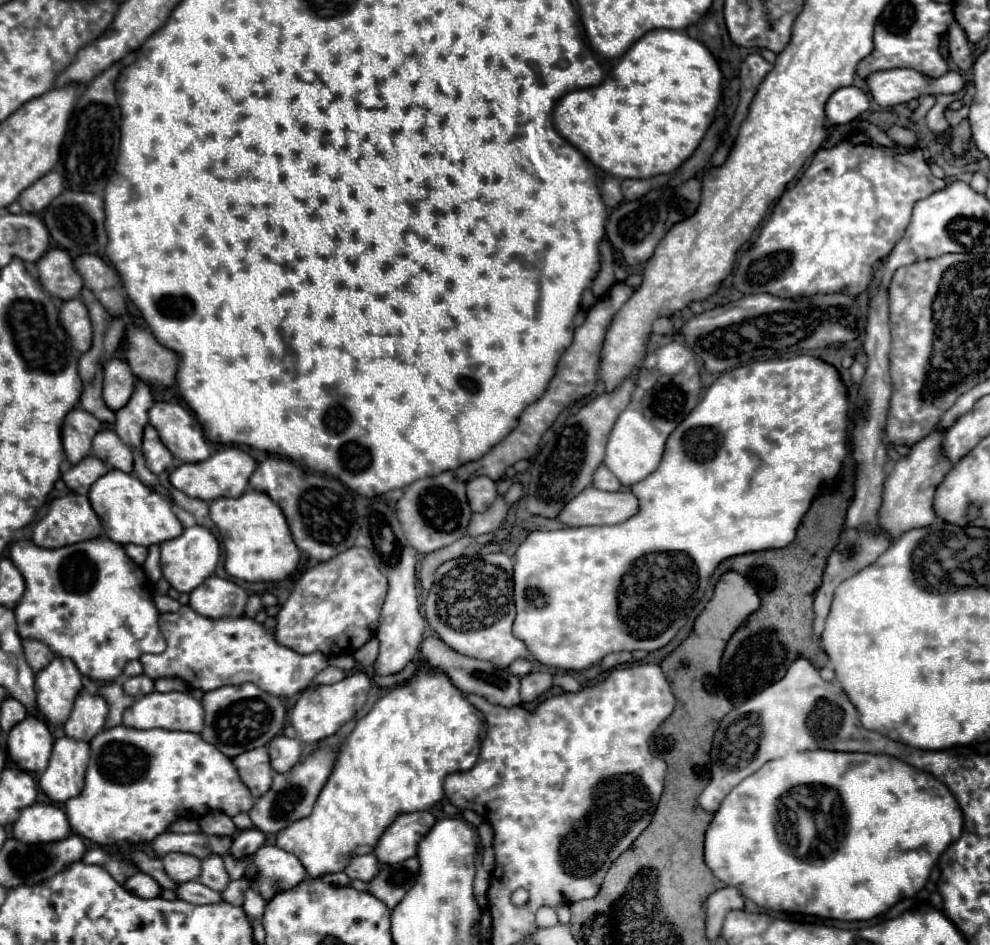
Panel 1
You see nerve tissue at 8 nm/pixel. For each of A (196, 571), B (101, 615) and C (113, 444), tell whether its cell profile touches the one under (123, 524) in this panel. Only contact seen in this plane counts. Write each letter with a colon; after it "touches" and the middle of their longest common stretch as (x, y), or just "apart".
A: touches (174, 537)
B: touches (113, 540)
C: touches (120, 470)

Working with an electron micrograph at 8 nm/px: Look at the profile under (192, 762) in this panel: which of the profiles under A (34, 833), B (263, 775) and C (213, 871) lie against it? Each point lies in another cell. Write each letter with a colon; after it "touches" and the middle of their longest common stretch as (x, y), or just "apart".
A: touches (67, 819)
B: touches (242, 780)
C: apart

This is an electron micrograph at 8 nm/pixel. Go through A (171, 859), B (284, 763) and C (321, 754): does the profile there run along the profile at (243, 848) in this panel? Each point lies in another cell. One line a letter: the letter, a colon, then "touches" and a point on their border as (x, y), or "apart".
A: apart
B: apart
C: touches (259, 829)

